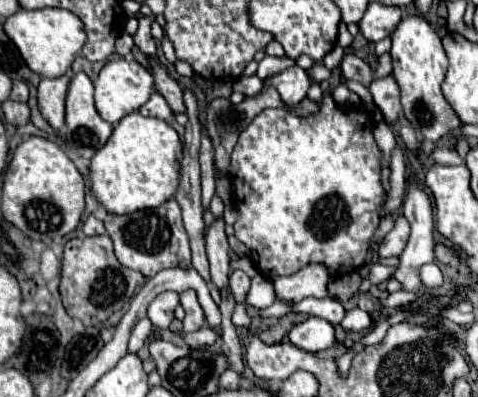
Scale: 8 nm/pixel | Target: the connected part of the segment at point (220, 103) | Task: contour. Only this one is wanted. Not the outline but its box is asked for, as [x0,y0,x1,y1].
[207,86,285,174]

